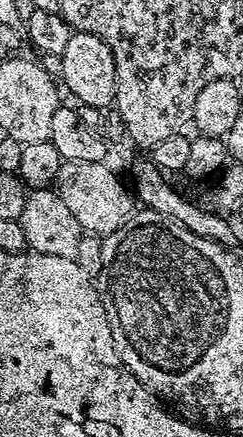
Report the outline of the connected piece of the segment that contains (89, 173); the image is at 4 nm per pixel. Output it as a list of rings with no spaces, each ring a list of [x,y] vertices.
[[[65,161],[59,168],[54,185],[54,190],[69,207],[81,229],[96,236],[112,233],[128,219],[134,208],[134,198],[129,187],[127,190],[117,174],[108,167],[107,163]]]

